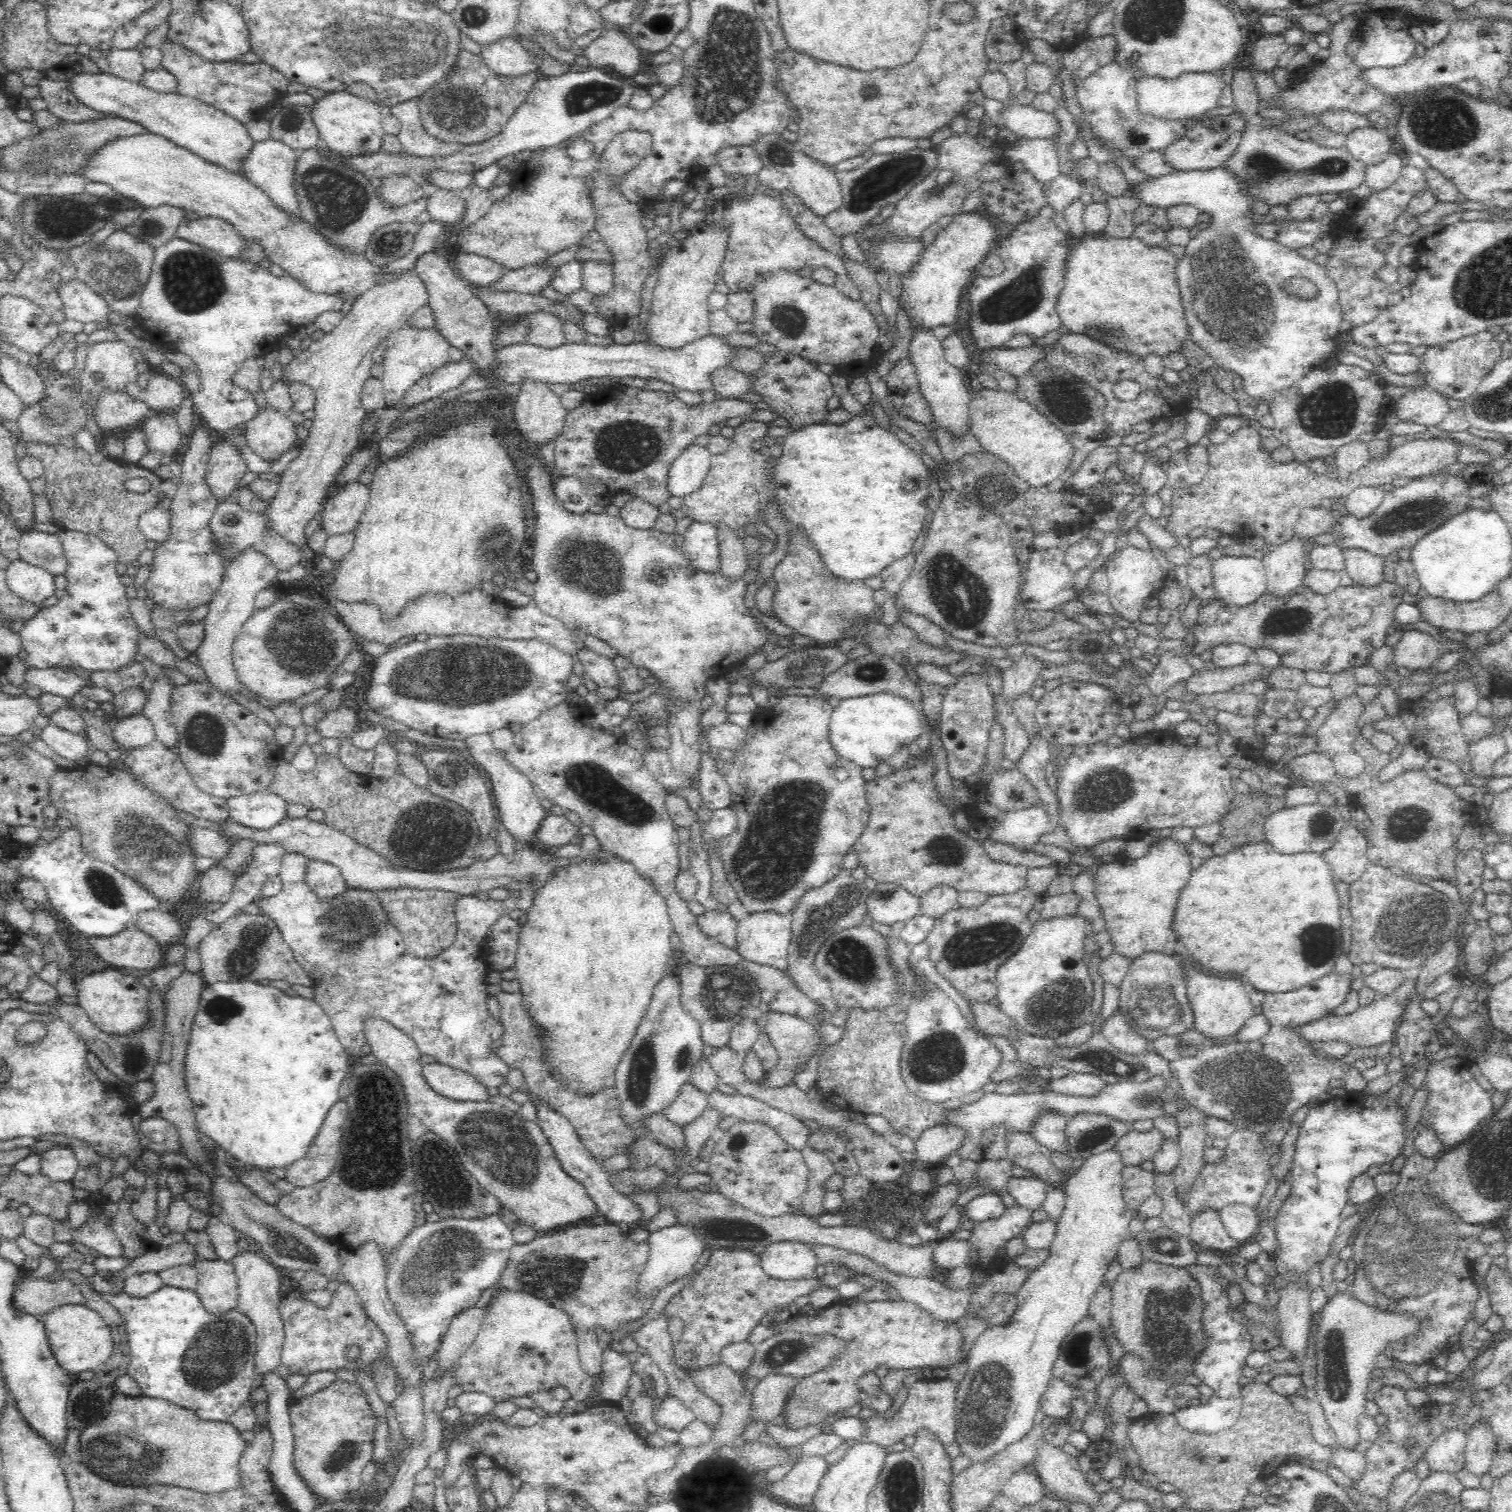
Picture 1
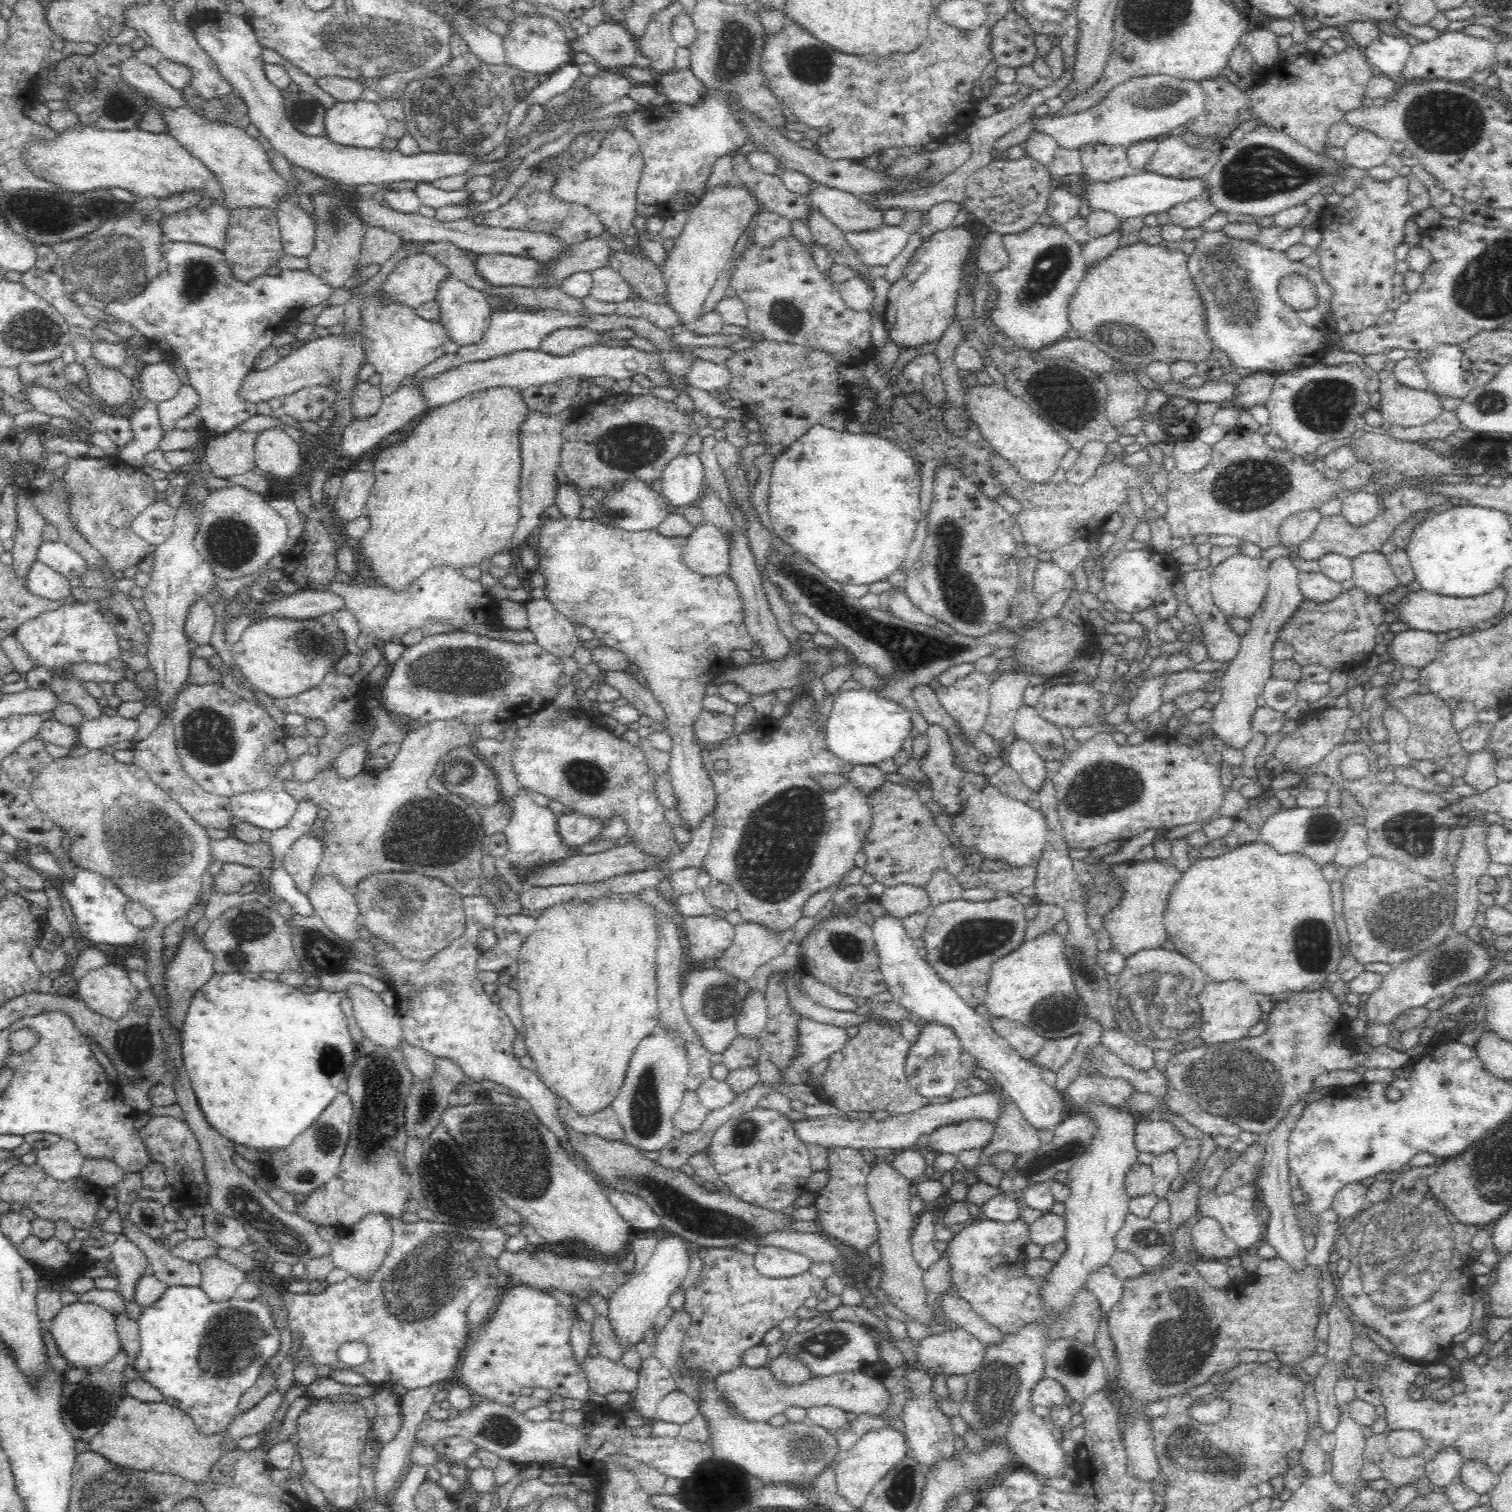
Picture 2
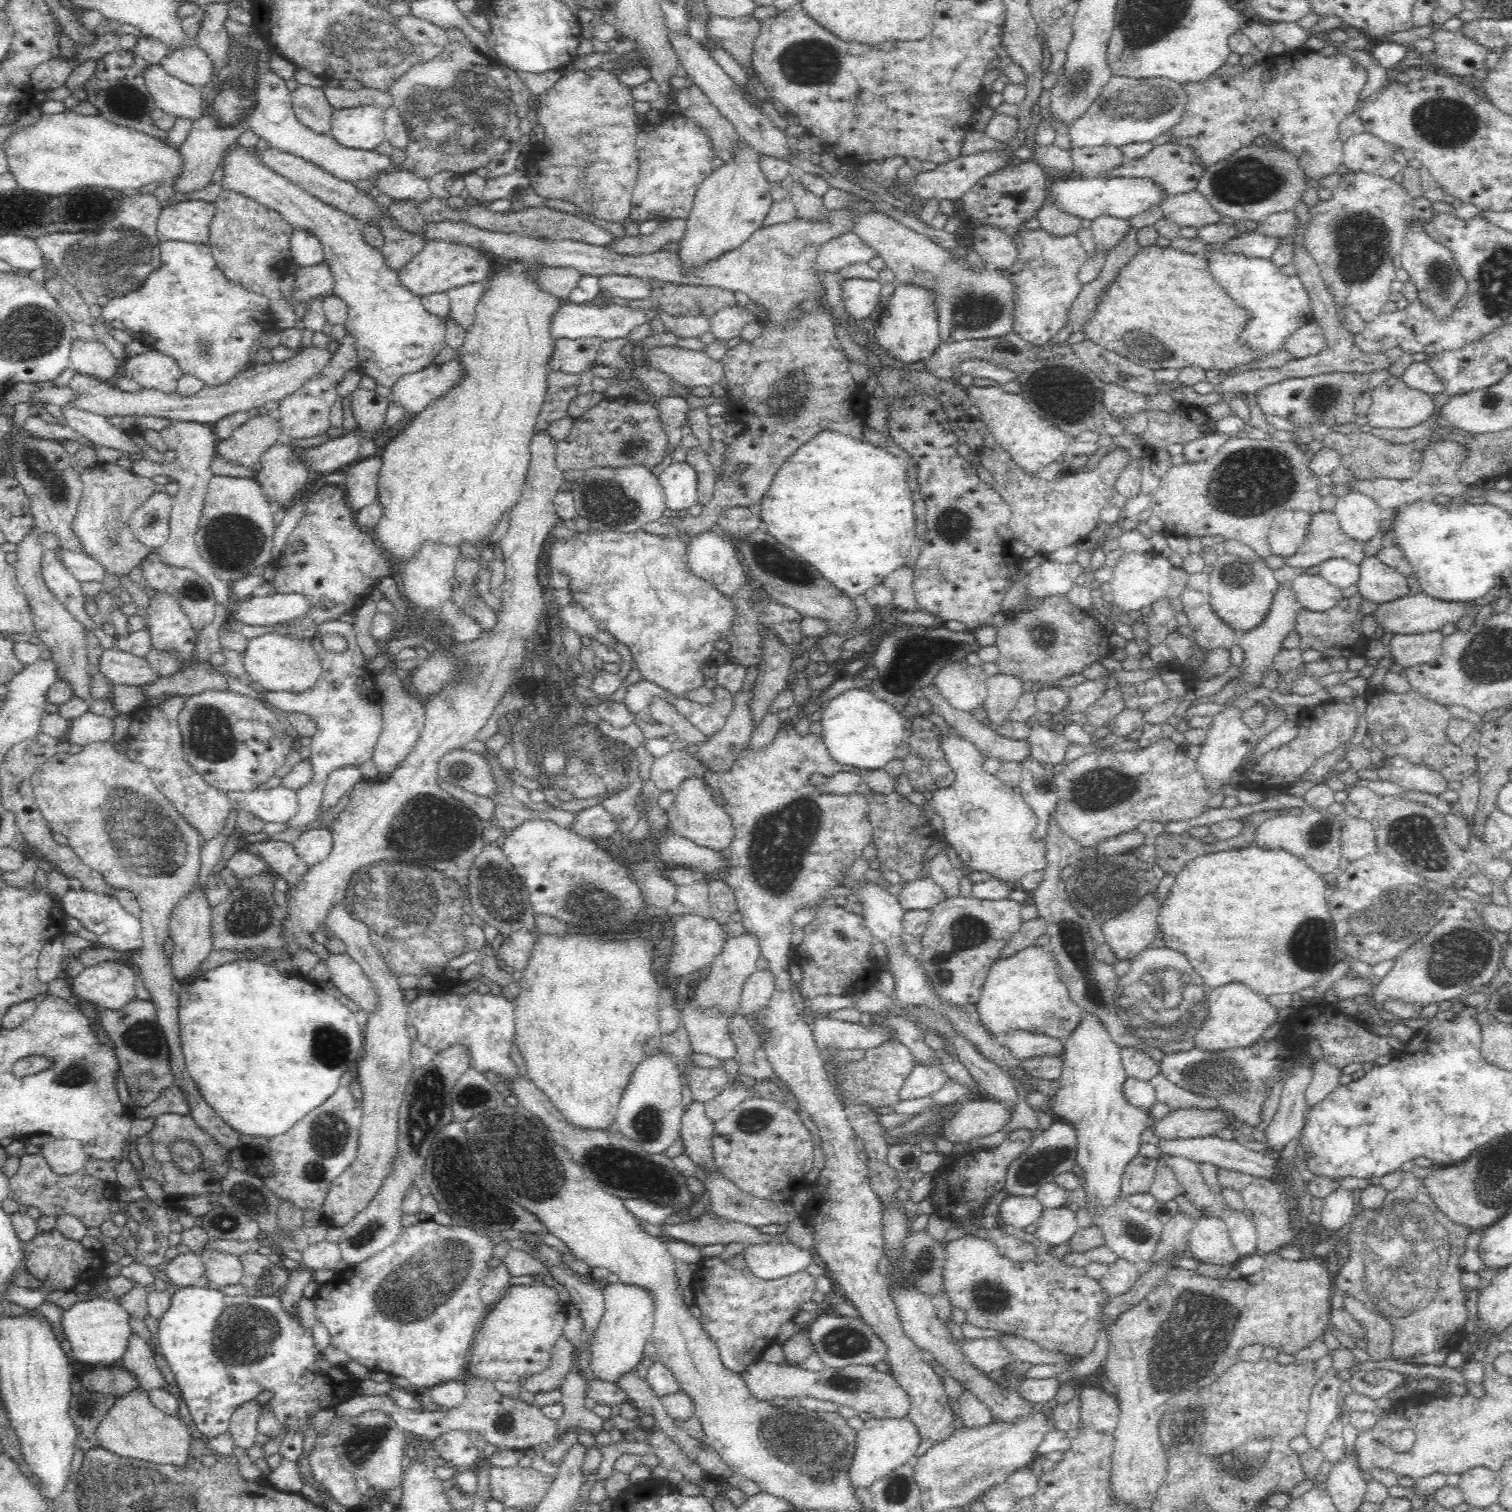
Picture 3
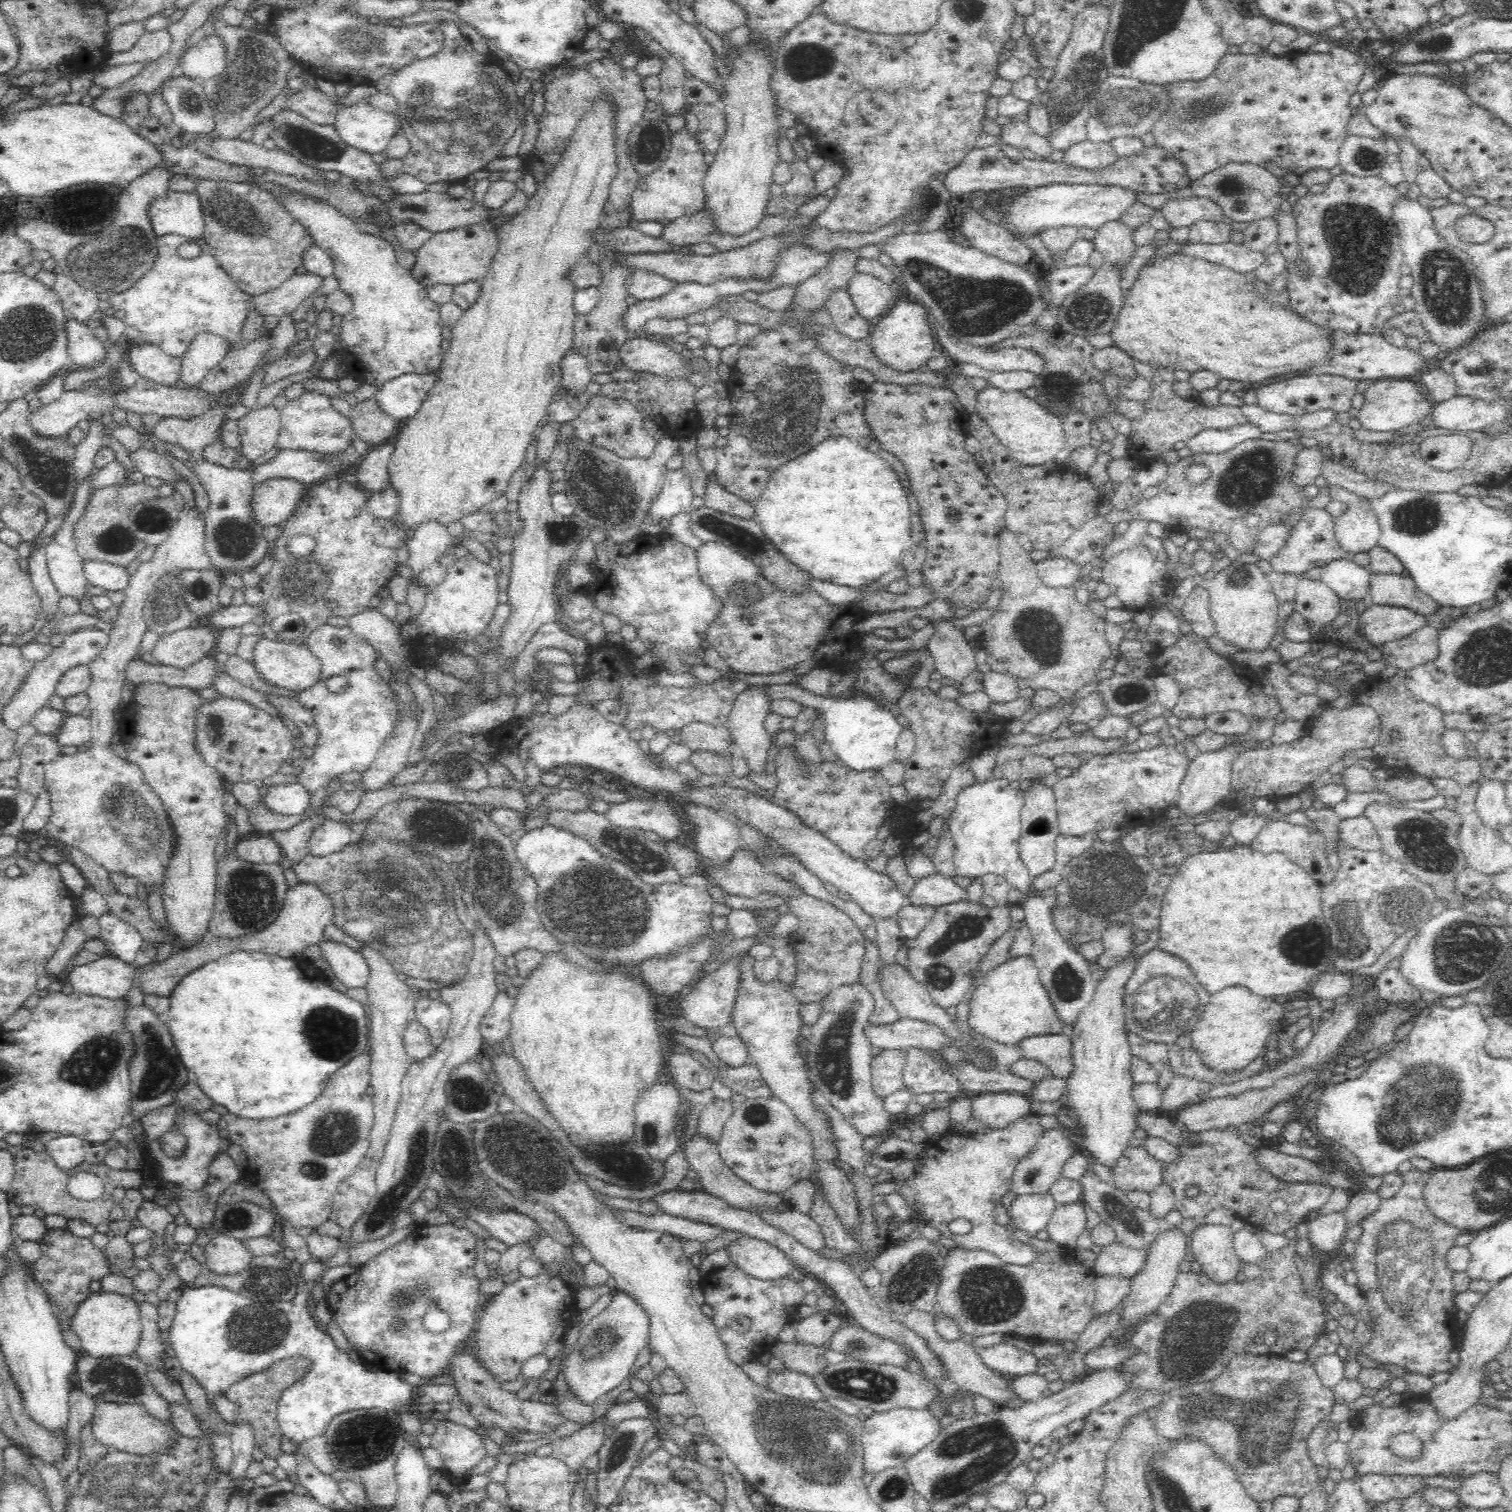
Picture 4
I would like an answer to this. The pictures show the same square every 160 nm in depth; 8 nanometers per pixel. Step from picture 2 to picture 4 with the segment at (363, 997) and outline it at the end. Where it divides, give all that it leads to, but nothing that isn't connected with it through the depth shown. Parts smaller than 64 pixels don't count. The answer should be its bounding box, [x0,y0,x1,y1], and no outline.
[319,939,371,988]

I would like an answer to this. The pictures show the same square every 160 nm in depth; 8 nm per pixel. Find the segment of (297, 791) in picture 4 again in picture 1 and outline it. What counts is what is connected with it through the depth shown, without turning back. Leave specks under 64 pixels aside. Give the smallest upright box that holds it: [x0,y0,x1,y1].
[227,790,287,830]

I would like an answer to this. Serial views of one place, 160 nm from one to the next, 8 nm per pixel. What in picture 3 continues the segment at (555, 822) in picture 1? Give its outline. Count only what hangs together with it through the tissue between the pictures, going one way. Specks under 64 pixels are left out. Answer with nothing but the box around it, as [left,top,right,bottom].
[572,803,620,838]

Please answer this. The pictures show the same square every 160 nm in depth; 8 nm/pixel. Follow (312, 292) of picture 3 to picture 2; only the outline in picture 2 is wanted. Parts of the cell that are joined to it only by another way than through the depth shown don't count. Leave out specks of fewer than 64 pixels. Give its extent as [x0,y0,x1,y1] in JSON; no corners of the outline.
[307,192,365,291]

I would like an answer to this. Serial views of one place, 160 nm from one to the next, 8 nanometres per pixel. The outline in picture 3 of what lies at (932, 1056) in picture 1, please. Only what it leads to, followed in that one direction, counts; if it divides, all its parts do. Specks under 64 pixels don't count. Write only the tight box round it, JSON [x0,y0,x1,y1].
[897,1064,946,1102]

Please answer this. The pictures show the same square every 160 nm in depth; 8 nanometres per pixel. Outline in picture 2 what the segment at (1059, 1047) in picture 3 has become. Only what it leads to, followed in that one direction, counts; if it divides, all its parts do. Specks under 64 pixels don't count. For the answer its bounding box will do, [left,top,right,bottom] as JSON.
[989,1019,1047,1059]

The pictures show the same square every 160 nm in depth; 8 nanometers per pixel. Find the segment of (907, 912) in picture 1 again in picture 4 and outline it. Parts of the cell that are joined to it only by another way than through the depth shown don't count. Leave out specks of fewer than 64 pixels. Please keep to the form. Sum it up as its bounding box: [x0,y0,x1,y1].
[906,872,967,907]

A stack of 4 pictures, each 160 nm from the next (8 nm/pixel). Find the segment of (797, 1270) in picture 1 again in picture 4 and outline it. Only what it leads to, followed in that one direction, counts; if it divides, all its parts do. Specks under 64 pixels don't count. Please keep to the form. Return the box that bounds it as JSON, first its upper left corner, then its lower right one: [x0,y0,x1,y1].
[723,1235,795,1281]

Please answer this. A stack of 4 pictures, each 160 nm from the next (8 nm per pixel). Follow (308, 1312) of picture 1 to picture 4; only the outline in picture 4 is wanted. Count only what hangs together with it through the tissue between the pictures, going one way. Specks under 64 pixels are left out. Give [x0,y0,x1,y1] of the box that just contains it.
[325,1223,483,1380]

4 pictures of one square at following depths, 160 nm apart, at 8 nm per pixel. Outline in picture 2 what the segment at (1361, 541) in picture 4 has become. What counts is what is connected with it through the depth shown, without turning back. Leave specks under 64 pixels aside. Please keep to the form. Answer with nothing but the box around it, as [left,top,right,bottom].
[1341,490,1380,527]

